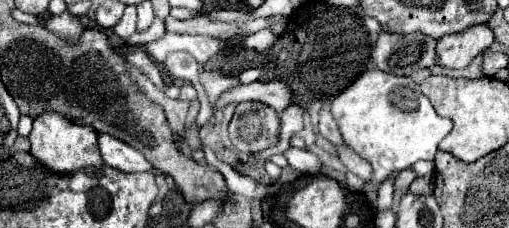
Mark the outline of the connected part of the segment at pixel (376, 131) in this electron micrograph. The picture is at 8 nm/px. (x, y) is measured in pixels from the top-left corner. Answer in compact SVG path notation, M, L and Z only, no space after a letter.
M382 70L364 72L350 88L338 94L332 102L332 114L344 142L372 164L372 180L366 194L372 210L378 208L376 186L394 170L404 170L418 160L434 160L438 142L452 130L452 120L438 116L414 82L406 82L406 78Z

